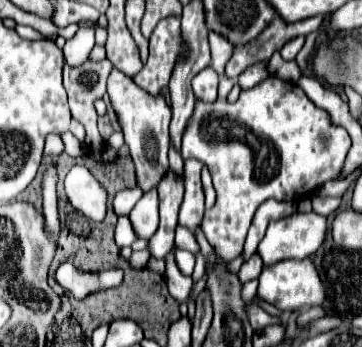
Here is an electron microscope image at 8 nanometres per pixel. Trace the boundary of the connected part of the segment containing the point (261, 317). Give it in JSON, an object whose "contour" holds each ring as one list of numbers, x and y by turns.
{"contour":[[251,303,251,305,247,307,247,315,249,315,251,327,253,327,255,331,261,331,261,329,265,329,265,327,269,327,269,325,283,325,281,317,273,317,273,315,265,313,265,311,263,311,261,307,257,307,255,303]]}

